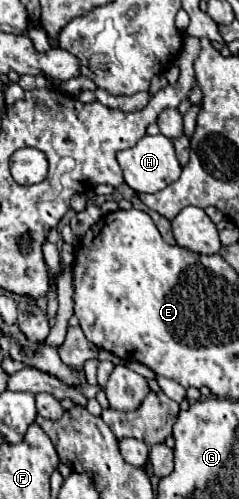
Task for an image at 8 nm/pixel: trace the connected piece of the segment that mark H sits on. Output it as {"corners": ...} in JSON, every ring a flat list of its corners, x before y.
{"corners":[[162,133,144,135,134,147,118,151,116,159,118,159,120,167,122,167,126,185,132,187,136,193,142,193,142,191,144,193,156,193,156,191,168,187,170,183,174,183,180,177,180,171,182,171,178,159,176,159,172,141,168,137,164,137]]}

